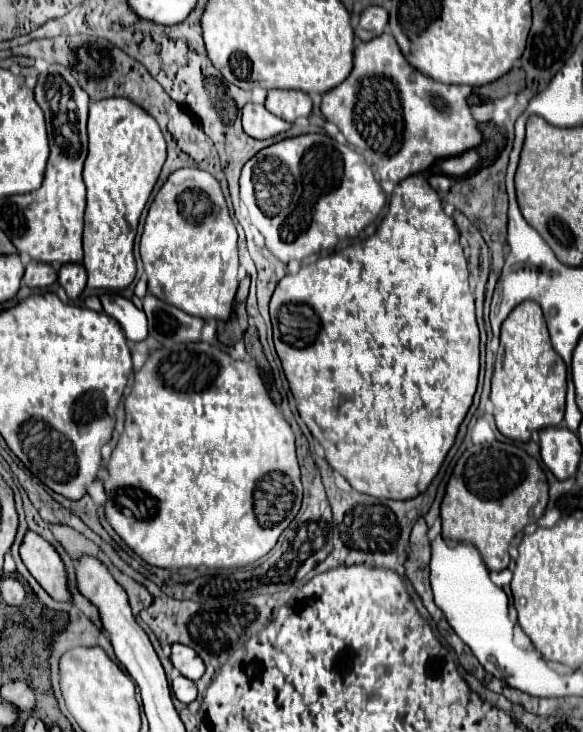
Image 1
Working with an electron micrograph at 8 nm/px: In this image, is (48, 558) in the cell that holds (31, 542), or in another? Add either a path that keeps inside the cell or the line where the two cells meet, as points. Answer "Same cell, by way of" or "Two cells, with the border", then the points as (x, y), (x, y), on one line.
Same cell, by way of (48, 555)

